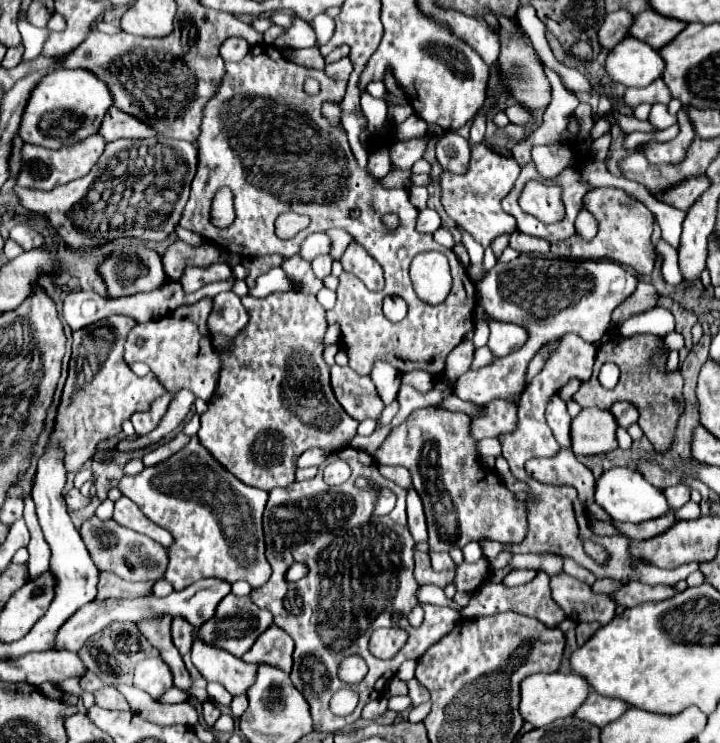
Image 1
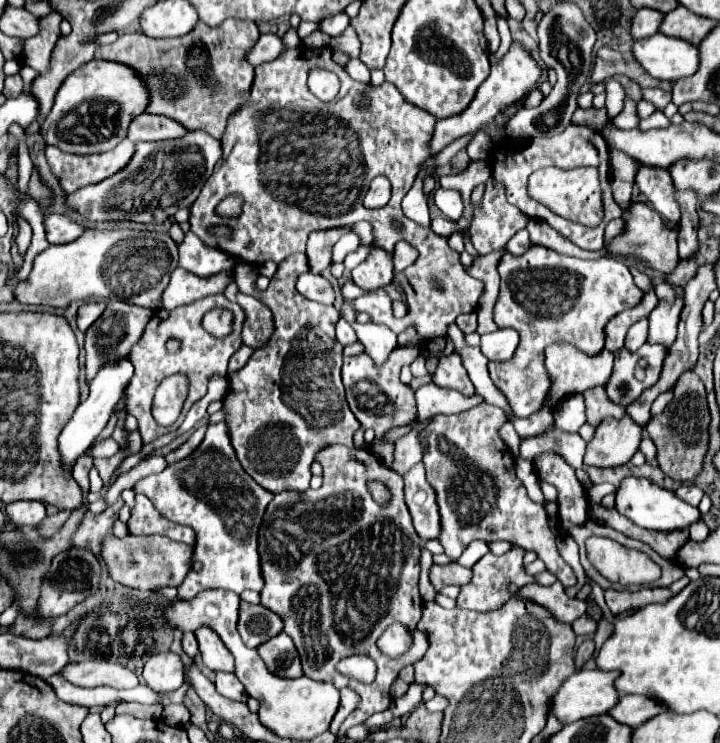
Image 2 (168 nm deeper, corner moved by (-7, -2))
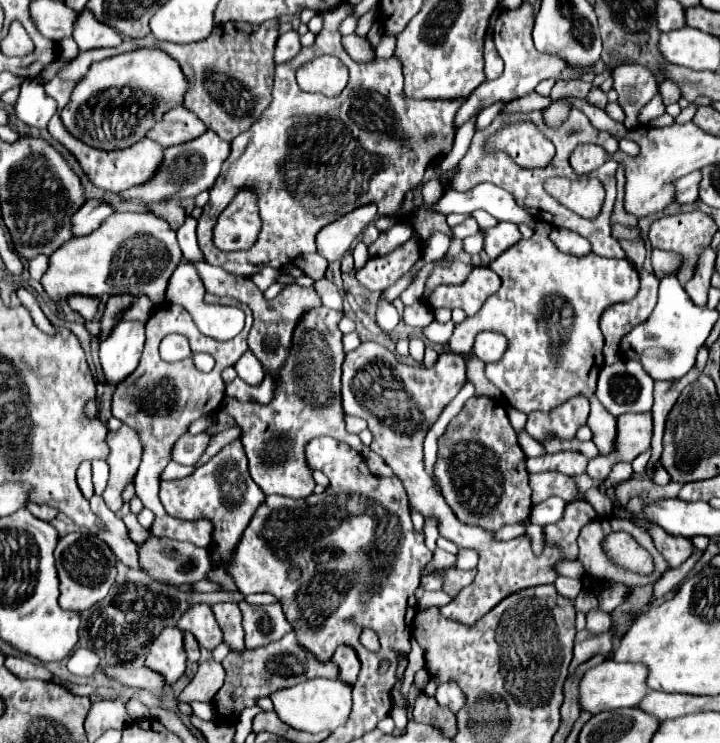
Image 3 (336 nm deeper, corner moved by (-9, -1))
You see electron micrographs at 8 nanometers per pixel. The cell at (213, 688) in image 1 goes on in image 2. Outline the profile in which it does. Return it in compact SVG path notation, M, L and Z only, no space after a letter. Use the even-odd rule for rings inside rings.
M216 674L216 690L230 700L238 700L238 702L248 700L248 694L242 682L234 674Z

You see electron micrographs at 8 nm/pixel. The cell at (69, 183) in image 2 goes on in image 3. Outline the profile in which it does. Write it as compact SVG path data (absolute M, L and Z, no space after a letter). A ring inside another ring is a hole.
M56 113L56 117L50 119L48 123L48 131L54 139L58 139L64 147L68 147L76 159L80 161L84 173L90 177L90 181L98 187L104 187L104 189L110 189L110 191L126 191L126 189L132 189L132 187L138 187L138 185L144 185L148 183L150 179L154 179L162 167L162 161L164 161L164 147L162 145L156 145L156 141L144 137L144 141L138 141L136 145L132 145L132 149L124 149L124 151L100 151L100 149L94 149L82 141L78 141L74 135L70 135L60 119L60 115Z

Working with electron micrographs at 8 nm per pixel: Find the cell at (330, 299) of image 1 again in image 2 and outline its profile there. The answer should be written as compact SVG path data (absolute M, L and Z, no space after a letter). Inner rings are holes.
M344 303L341 310L341 317L347 320L356 334L358 340L364 346L364 352L372 358L374 366L382 366L388 362L388 356L396 350L398 342L396 342L396 334L392 330L386 330L386 326L378 326L378 324L364 324L361 326L355 319L354 310Z

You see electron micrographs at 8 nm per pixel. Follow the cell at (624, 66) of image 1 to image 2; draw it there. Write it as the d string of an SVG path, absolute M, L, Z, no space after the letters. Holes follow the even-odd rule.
M654 34L640 38L632 46L638 64L656 80L674 82L682 76L694 74L698 68L698 48L694 44Z

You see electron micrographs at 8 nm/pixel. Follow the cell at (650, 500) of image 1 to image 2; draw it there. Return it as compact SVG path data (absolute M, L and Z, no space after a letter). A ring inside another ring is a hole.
M636 476L624 478L616 488L616 510L628 520L632 520L636 526L648 528L648 530L688 528L692 522L700 518L700 510L682 502L674 492L658 486L650 478L636 478Z

